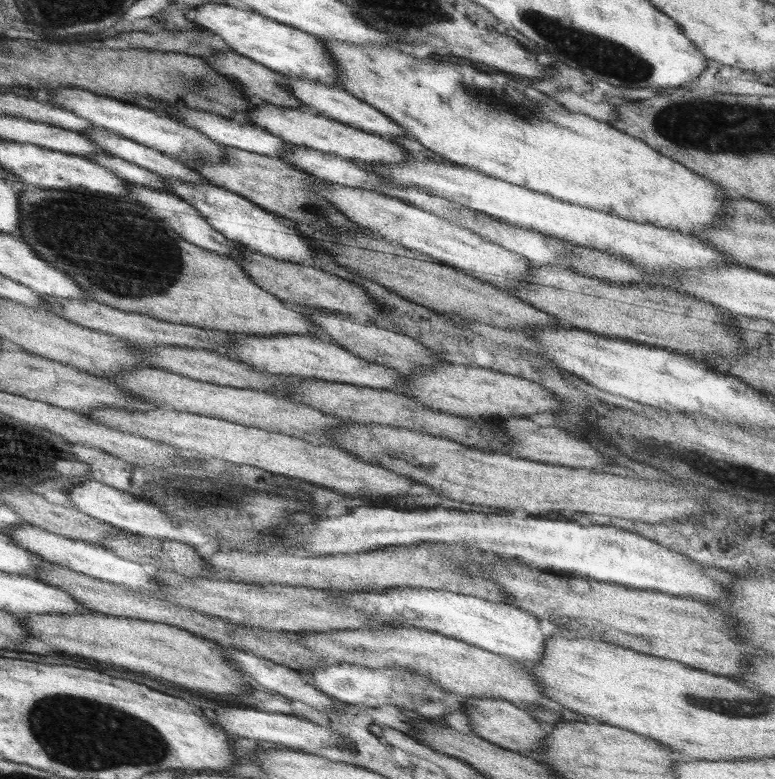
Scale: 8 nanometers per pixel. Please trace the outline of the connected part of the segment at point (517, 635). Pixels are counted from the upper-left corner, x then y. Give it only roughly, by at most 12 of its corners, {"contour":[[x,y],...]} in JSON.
{"contour":[[402,586],[339,591],[366,615],[538,663],[540,619],[512,604]]}

